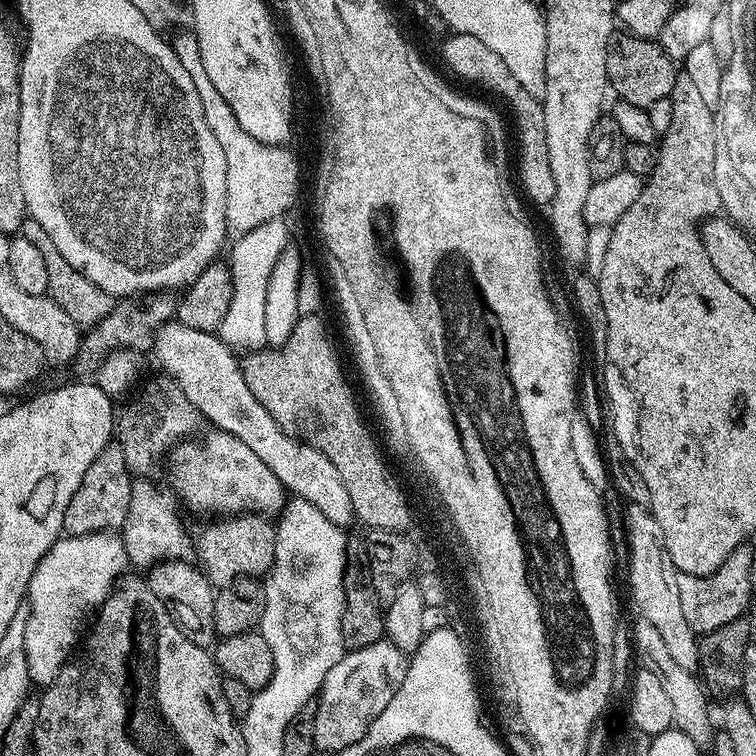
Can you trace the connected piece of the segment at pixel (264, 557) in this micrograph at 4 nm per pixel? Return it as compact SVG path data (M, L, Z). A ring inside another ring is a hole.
M236 514L217 520L220 520L217 524L208 524L201 530L200 541L194 544L194 552L200 555L199 563L209 581L217 582L227 576L263 577L274 562L276 529L273 521L263 514Z

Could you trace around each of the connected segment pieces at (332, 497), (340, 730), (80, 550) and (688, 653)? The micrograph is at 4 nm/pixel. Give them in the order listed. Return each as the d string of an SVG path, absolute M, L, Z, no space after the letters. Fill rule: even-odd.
M167 322L156 331L155 352L157 362L164 367L161 369L172 376L178 386L182 386L182 394L190 398L201 417L207 421L209 419L217 429L234 434L234 438L246 442L246 446L250 446L250 450L254 450L254 454L258 454L258 458L262 458L262 462L274 470L276 477L293 497L318 506L318 510L322 510L322 514L326 514L334 526L347 529L348 523L353 523L354 506L350 502L350 490L346 490L342 474L338 474L334 462L330 462L330 458L326 458L326 454L314 446L284 432L282 426L270 418L270 410L266 410L266 406L262 406L262 402L250 394L250 386L246 386L238 356L236 360L237 353L219 335L194 330L179 322Z
M381 638L370 646L345 651L330 674L326 674L314 704L315 751L335 754L361 740L366 730L370 730L374 718L378 718L378 714L390 706L390 698L394 698L406 674L408 661L409 657L387 638Z
M112 532L61 538L45 554L30 578L26 597L27 607L32 607L32 616L30 612L26 619L24 645L28 678L33 685L47 686L54 682L60 668L73 655L72 647L75 644L77 647L86 621L113 592L125 568L126 557L121 537Z
M629 503L624 524L628 527L628 588L632 591L632 600L636 603L639 615L650 621L662 634L666 650L678 666L689 670L699 669L700 645L697 633L686 622L682 615L682 606L678 602L676 569L662 538L662 526L652 517L651 511L643 504Z

